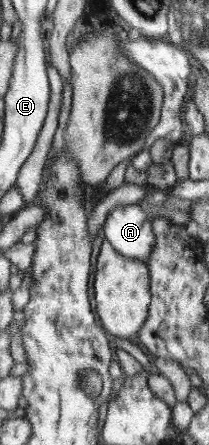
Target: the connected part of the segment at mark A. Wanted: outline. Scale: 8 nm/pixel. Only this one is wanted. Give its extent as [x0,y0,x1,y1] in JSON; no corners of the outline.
[103,205,155,262]

